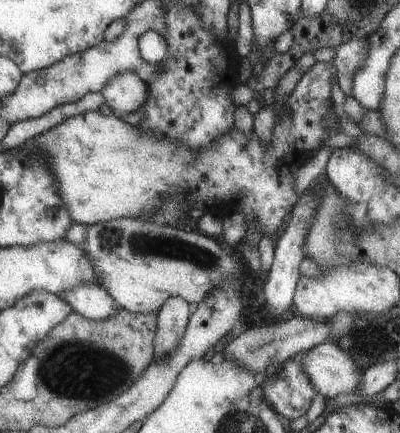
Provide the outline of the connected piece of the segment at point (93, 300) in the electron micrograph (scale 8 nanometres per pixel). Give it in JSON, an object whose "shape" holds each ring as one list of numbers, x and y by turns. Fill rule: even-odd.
{"shape":[[98,284,77,285,75,289,61,293,60,296,70,302,75,312,87,319,107,319,113,317,120,308,115,299,107,293,107,289]]}

